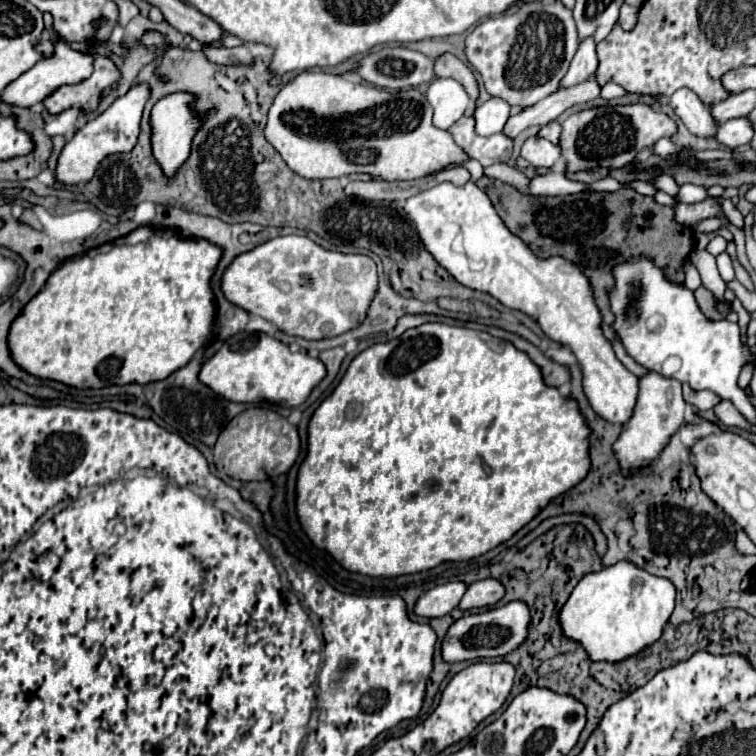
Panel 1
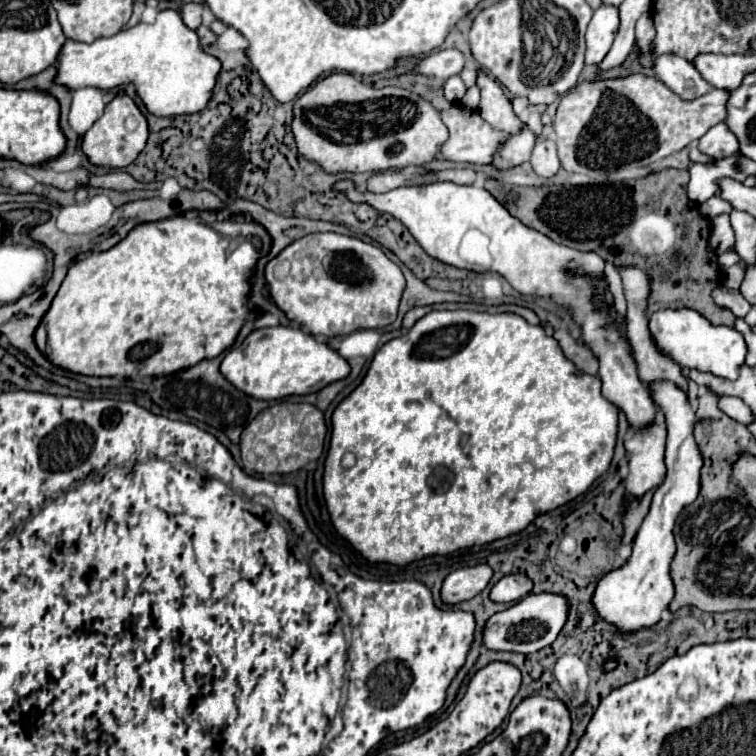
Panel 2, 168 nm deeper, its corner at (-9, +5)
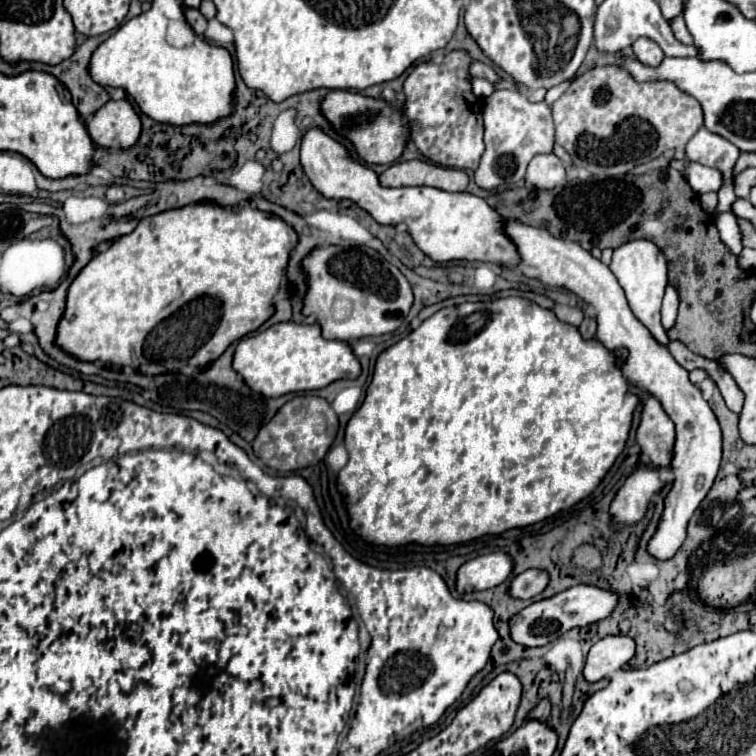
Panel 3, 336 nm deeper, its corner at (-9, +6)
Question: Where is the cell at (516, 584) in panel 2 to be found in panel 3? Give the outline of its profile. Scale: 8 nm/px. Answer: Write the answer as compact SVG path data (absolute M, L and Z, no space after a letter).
M526 570L522 574L518 574L512 584L510 584L510 596L514 598L534 598L536 594L540 594L550 582L550 576L548 572L544 570Z

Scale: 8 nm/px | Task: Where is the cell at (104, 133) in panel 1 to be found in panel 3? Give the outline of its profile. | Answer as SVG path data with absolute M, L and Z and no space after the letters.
M110 100L88 122L88 132L100 148L130 148L140 136L140 118L128 100Z

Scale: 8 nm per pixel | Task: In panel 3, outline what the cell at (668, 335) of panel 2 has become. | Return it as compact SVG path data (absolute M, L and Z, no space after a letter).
M671 284L666 286L666 294L664 294L664 302L662 302L662 326L668 330L674 326L676 322L679 306L679 296L677 289Z

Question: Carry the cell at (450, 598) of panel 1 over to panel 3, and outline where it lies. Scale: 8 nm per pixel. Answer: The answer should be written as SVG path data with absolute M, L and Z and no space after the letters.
M490 552L480 558L468 560L460 566L456 576L456 590L460 594L470 594L476 590L488 590L502 584L514 568L510 554Z

